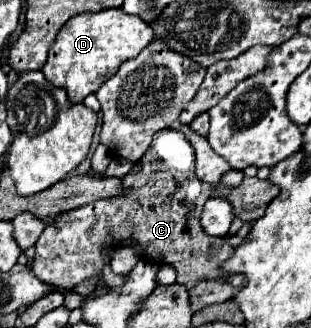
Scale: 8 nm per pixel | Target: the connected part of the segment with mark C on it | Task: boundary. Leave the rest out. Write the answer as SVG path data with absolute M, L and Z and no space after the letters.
M161 130L153 136L151 148L145 152L145 156L139 160L139 168L135 172L129 172L125 178L125 196L109 198L109 200L97 200L87 206L81 206L51 222L45 232L41 234L35 250L35 262L33 262L33 274L43 280L45 284L51 284L55 288L67 288L89 280L91 276L97 276L101 280L103 266L107 264L103 254L113 252L119 246L131 246L141 258L155 260L157 264L169 264L177 272L177 282L187 286L191 296L191 308L193 312L201 310L203 306L217 304L231 300L237 290L245 286L245 276L241 274L221 274L221 266L225 260L233 256L233 246L225 238L213 238L207 236L199 224L203 204L211 198L211 186L201 182L195 176L195 150L191 142L187 142L187 136L177 130Z

